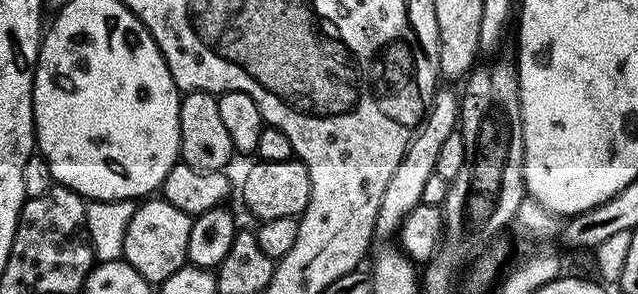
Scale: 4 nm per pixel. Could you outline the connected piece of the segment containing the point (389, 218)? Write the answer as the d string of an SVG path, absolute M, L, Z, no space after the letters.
M437 88L436 95L432 99L420 128L412 134L412 142L408 144L406 155L402 155L402 163L398 163L398 168L394 170L390 183L386 183L386 192L382 195L382 203L378 207L376 216L377 234L395 234L406 219L406 215L410 215L414 207L421 205L422 191L426 187L426 182L430 180L430 175L436 173L442 142L450 134L457 132L459 119L460 99L457 90Z

